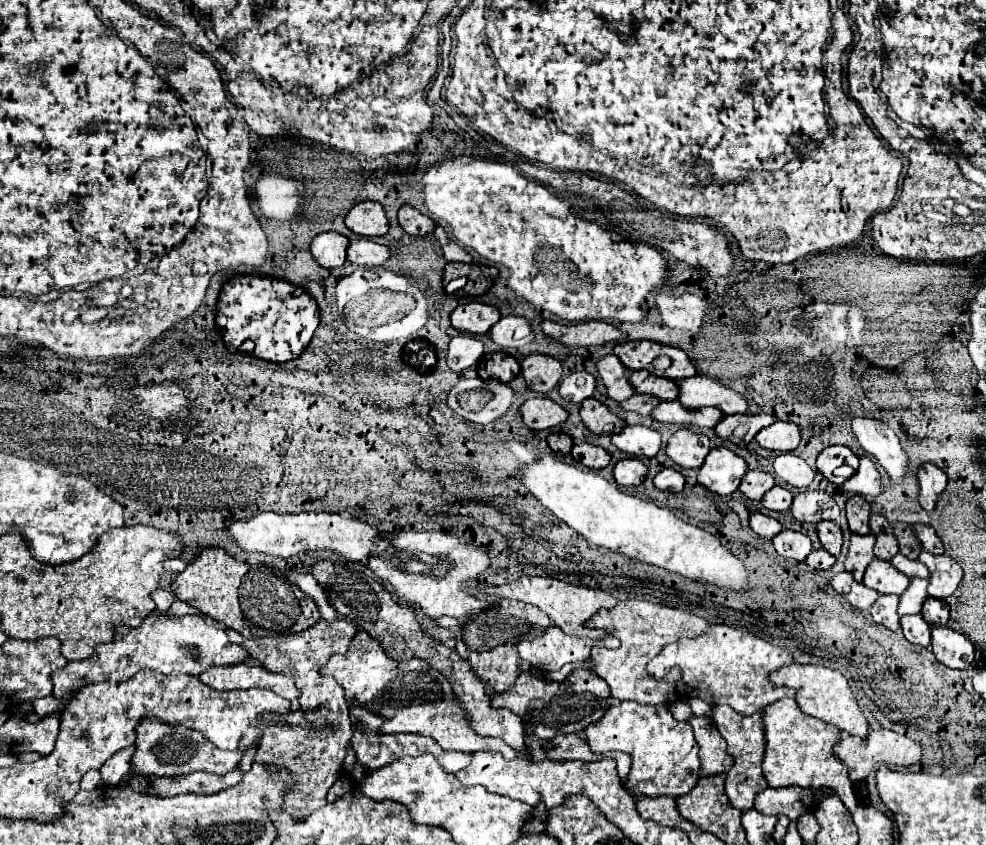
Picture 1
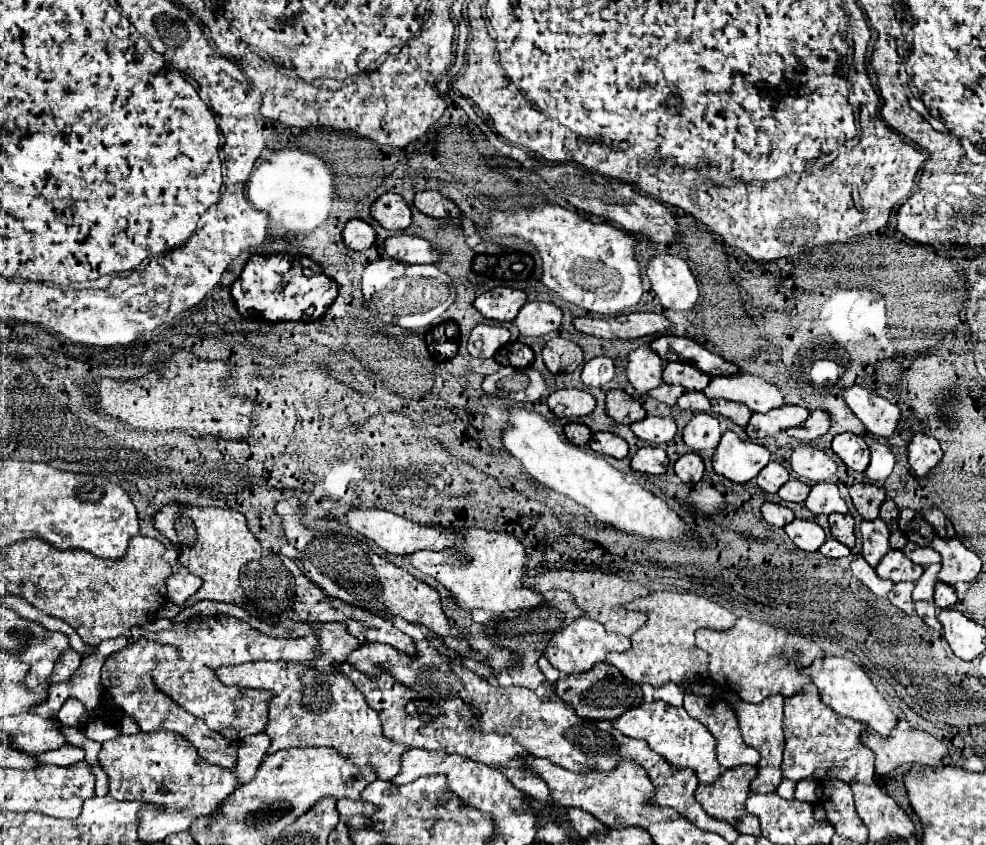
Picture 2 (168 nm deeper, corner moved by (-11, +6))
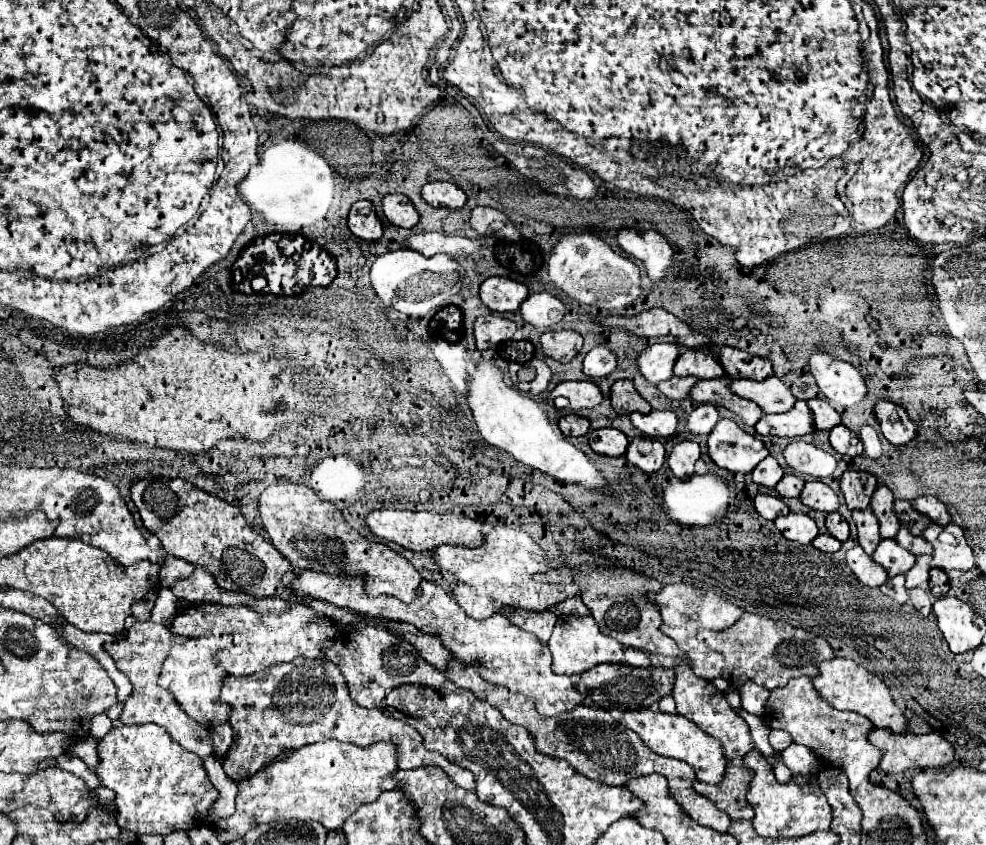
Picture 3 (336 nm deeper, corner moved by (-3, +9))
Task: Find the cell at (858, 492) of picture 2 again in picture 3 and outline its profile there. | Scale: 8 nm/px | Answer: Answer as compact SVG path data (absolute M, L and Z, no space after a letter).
M847 470L841 476L841 490L845 494L845 502L849 506L849 510L863 510L869 506L871 496L877 488L877 480L873 474L869 472L855 472L855 470Z

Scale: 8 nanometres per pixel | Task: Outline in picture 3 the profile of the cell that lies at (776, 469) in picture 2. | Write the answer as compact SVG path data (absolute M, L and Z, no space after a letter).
M767 456L757 464L757 468L751 472L753 482L765 486L765 488L775 488L775 484L785 476L785 470L779 466L779 462L773 456Z

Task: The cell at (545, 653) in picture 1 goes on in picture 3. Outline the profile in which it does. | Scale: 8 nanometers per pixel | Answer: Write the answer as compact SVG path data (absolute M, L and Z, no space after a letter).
M561 616L549 638L549 650L553 654L553 672L557 674L583 674L589 668L603 662L623 662L621 644L605 636L593 616Z

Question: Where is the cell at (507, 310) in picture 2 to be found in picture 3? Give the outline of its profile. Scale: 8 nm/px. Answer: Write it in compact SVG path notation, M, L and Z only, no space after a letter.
M493 276L481 284L481 300L493 312L515 312L527 296L529 290L525 288L525 284L511 278Z

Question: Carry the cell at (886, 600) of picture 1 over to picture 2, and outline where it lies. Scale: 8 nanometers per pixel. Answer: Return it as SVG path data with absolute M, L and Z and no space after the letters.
M895 583L893 589L889 591L889 601L891 601L895 607L899 607L901 611L905 611L907 615L913 615L913 613L915 613L913 599L911 599L913 587L915 587L915 583Z

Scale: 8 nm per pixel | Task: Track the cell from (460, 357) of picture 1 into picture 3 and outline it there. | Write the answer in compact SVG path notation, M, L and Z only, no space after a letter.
M481 316L475 320L475 340L477 350L487 350L493 344L511 340L517 332L517 326L513 320L507 320L503 316Z

